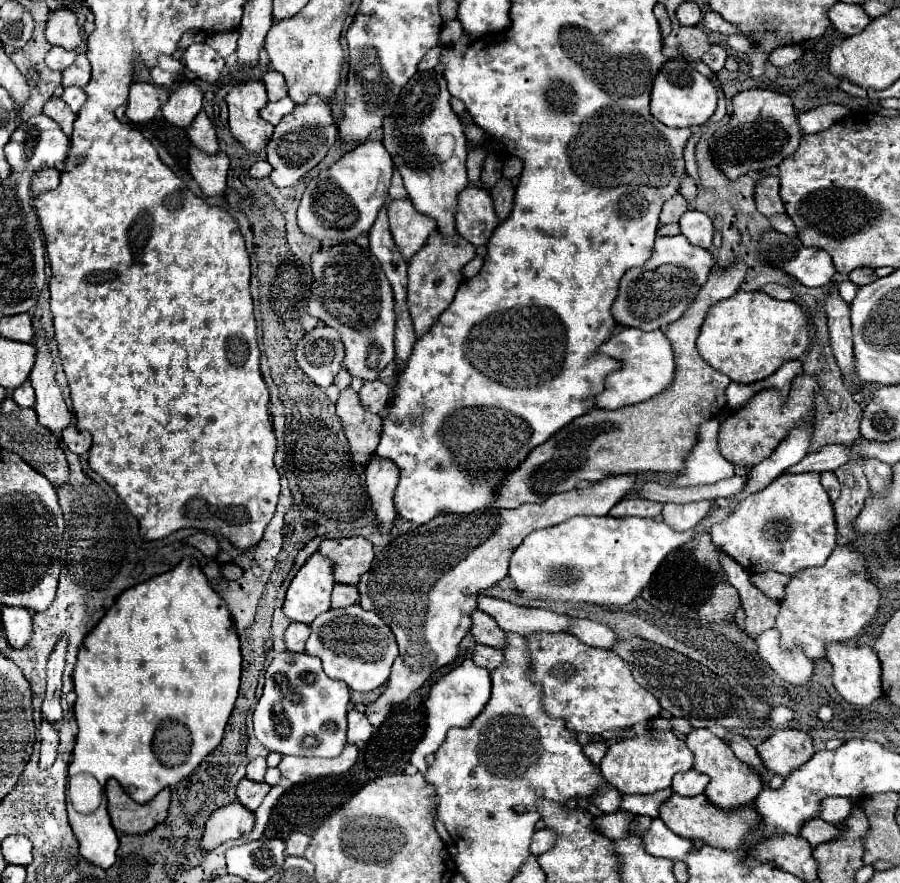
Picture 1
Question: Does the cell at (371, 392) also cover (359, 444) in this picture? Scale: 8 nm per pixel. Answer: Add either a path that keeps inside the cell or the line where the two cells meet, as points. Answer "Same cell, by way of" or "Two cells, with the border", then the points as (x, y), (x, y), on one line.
Two cells, with the border (358, 393), (358, 395), (360, 396), (360, 401), (362, 402), (362, 407), (364, 407), (366, 411), (382, 415)

